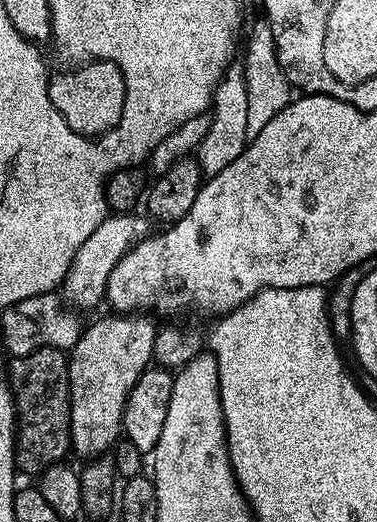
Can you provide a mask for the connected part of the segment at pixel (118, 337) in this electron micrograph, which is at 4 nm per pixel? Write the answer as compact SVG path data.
M107 313L104 319L91 326L88 324L77 345L70 348L67 368L71 386L71 446L74 454L84 455L84 460L106 456L111 451L110 447L121 439L123 414L129 393L153 363L153 341L157 330L154 321L154 318L143 313Z

